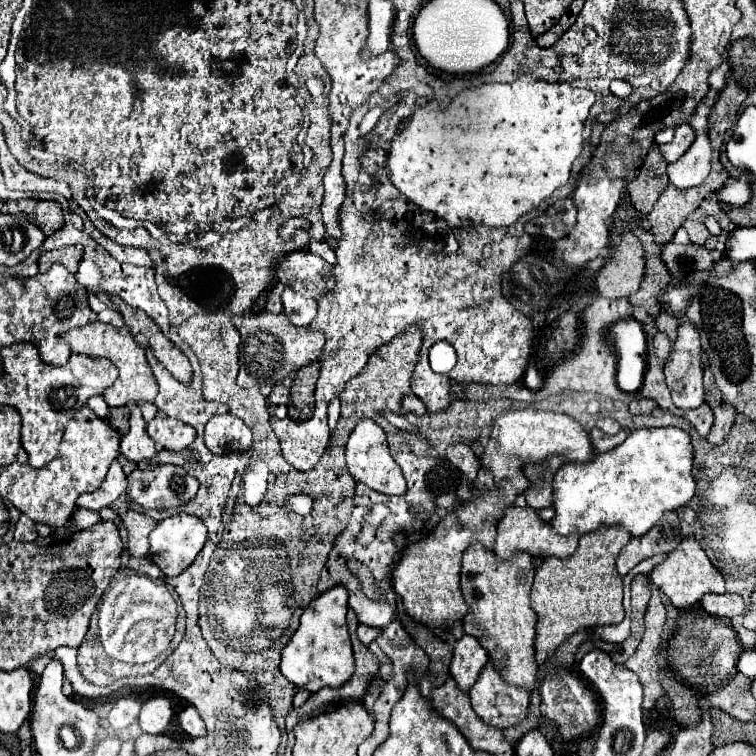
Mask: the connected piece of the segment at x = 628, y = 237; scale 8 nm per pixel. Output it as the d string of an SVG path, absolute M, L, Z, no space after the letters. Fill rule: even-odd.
M628 232L622 236L620 246L602 266L596 278L596 288L602 298L626 298L640 288L646 260L640 240Z

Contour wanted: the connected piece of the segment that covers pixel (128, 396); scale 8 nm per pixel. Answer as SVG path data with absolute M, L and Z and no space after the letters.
M90 322L88 326L82 328L74 328L70 332L66 332L64 342L70 344L74 354L86 354L86 356L96 356L96 358L108 358L118 370L120 376L116 380L116 384L112 388L108 388L104 392L104 400L110 408L118 408L118 406L128 406L132 402L152 402L158 394L158 382L150 370L150 364L146 360L144 348L134 340L132 334L124 332L124 330L116 330L110 324L104 322Z

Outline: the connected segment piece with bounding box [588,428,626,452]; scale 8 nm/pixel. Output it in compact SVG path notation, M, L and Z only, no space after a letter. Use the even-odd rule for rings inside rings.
M594 428L588 432L588 438L592 442L594 452L606 452L606 450L612 450L614 446L618 446L626 438L626 432L618 432L618 436L606 436L598 428Z

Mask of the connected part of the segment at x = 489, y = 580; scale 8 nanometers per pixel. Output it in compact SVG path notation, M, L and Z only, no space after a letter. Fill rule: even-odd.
M472 544L462 558L462 594L470 606L470 614L464 618L464 632L478 638L488 652L492 664L500 676L512 684L534 690L538 664L534 660L536 642L536 614L530 608L530 588L534 580L532 558L524 552L504 562L494 552L484 550L482 544Z

